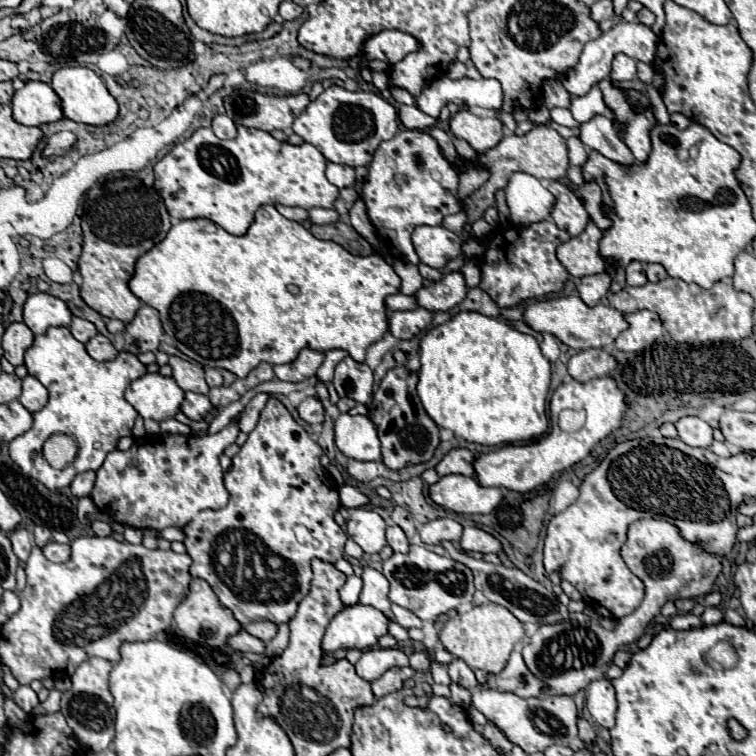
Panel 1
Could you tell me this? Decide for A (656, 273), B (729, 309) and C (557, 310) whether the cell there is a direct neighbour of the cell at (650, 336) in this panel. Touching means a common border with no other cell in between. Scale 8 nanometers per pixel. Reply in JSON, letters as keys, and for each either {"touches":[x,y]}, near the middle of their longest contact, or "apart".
{"A":"apart","B":{"touches":[648,310]},"C":{"touches":[622,331]}}

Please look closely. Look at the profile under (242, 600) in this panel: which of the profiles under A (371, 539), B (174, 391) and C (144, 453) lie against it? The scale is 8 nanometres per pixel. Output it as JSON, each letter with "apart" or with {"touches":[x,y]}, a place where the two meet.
{"A":{"touches":[345,532]},"B":"apart","C":{"touches":[214,509]}}

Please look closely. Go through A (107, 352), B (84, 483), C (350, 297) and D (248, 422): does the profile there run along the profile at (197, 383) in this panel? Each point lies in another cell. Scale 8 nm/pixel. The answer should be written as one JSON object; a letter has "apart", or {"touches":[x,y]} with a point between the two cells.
{"A":"apart","B":"apart","C":{"touches":[197,362]},"D":"apart"}

